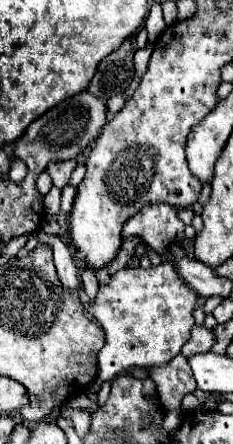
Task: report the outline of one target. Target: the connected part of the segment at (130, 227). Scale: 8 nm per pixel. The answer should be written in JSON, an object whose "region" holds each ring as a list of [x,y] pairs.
{"region":[[[153,203],[135,213],[123,227],[123,237],[139,235],[159,255],[167,253],[173,241],[183,241],[185,225],[177,219],[177,209],[167,203]]]}

